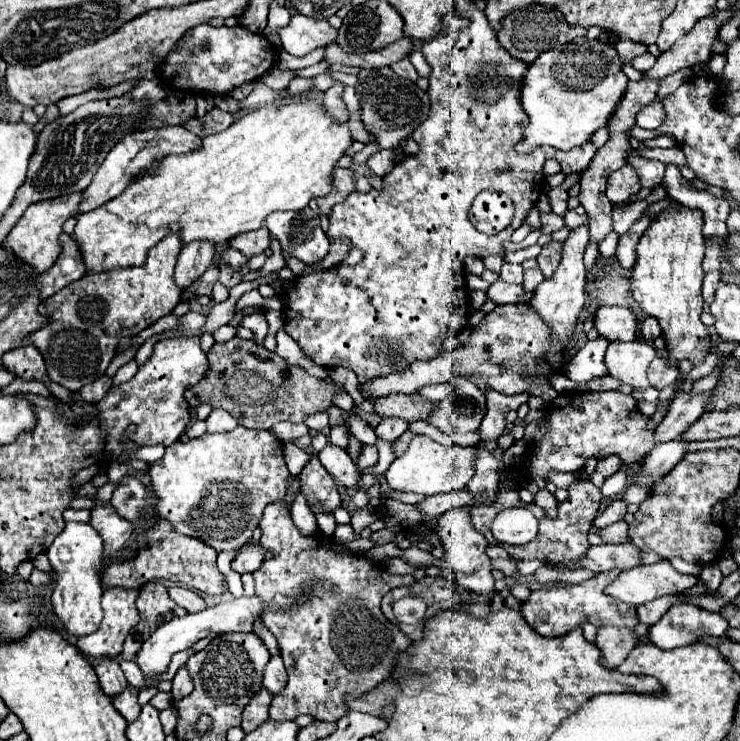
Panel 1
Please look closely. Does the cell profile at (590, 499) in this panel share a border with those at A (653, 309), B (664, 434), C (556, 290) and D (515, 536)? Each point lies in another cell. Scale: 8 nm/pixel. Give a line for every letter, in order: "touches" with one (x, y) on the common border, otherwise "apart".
A: apart
B: apart
C: apart
D: touches (533, 538)

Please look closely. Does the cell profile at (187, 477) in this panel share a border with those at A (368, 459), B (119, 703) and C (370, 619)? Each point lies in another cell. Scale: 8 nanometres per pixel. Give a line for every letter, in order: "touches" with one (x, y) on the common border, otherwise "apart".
A: apart
B: apart
C: touches (265, 508)

